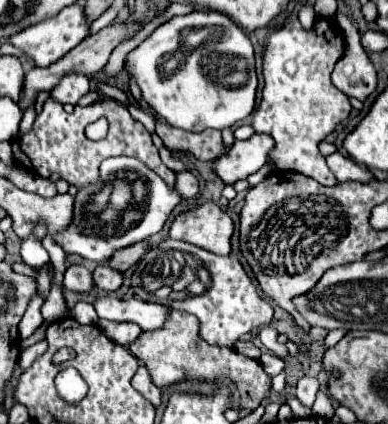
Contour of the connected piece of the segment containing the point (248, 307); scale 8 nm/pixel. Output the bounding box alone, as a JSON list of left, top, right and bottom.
[160,239,274,347]

